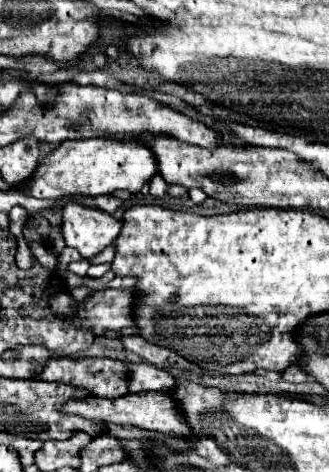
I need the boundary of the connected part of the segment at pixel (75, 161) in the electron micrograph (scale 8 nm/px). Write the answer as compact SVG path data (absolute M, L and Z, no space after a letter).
M94 137L94 139L76 139L76 141L64 141L58 149L54 149L50 155L46 155L32 177L18 185L16 189L24 195L36 197L36 199L62 199L72 195L108 195L116 189L126 189L130 193L138 193L144 183L150 181L150 177L156 173L156 161L148 147L132 141L132 139L106 139L106 137Z

